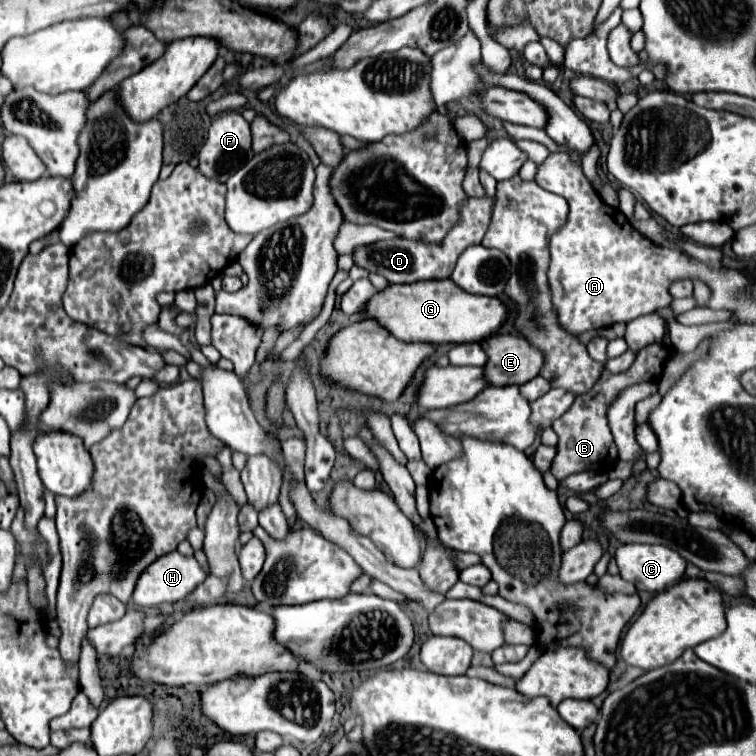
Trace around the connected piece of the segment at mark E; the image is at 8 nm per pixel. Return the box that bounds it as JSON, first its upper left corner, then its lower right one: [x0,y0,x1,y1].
[482,334,544,386]

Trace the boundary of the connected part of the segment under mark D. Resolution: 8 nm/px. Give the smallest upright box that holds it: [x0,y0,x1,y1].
[354,196,496,284]

